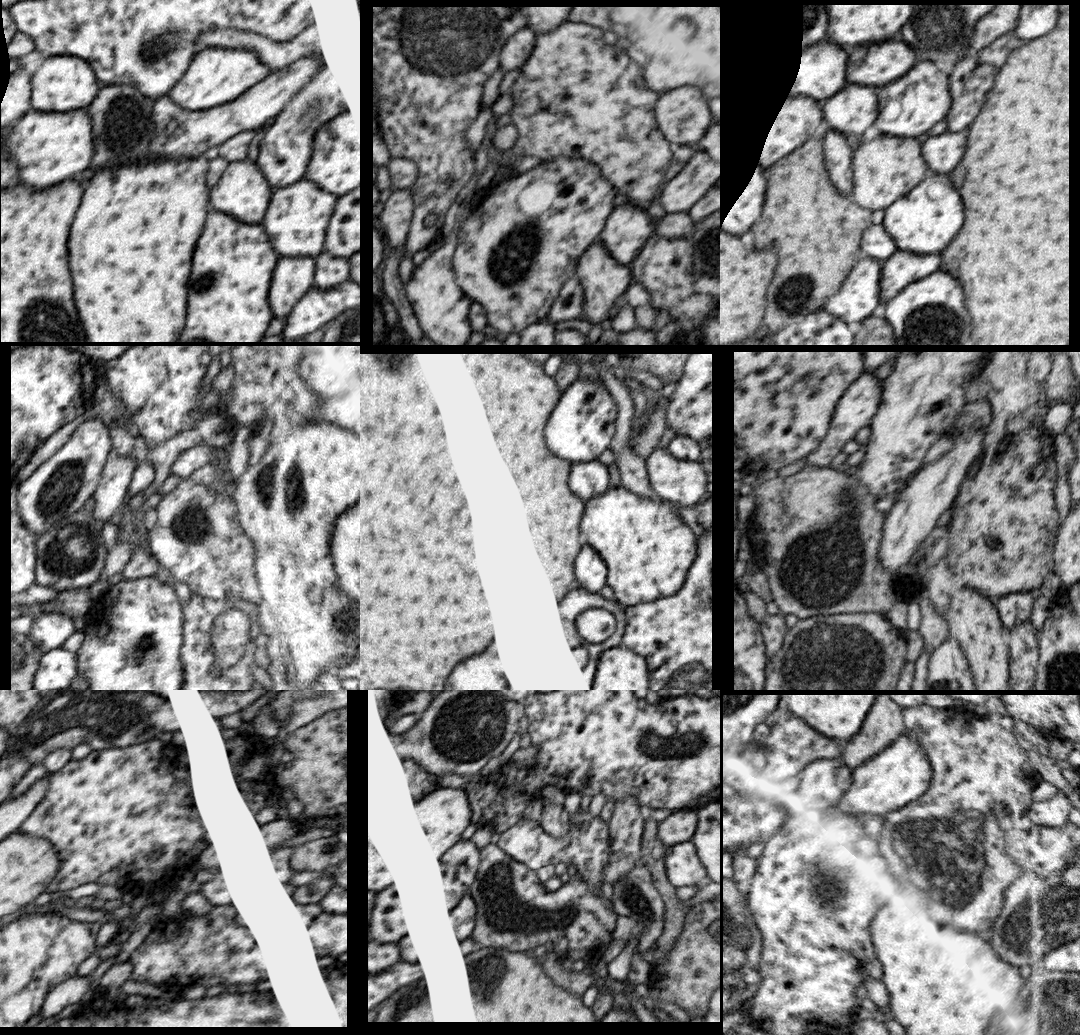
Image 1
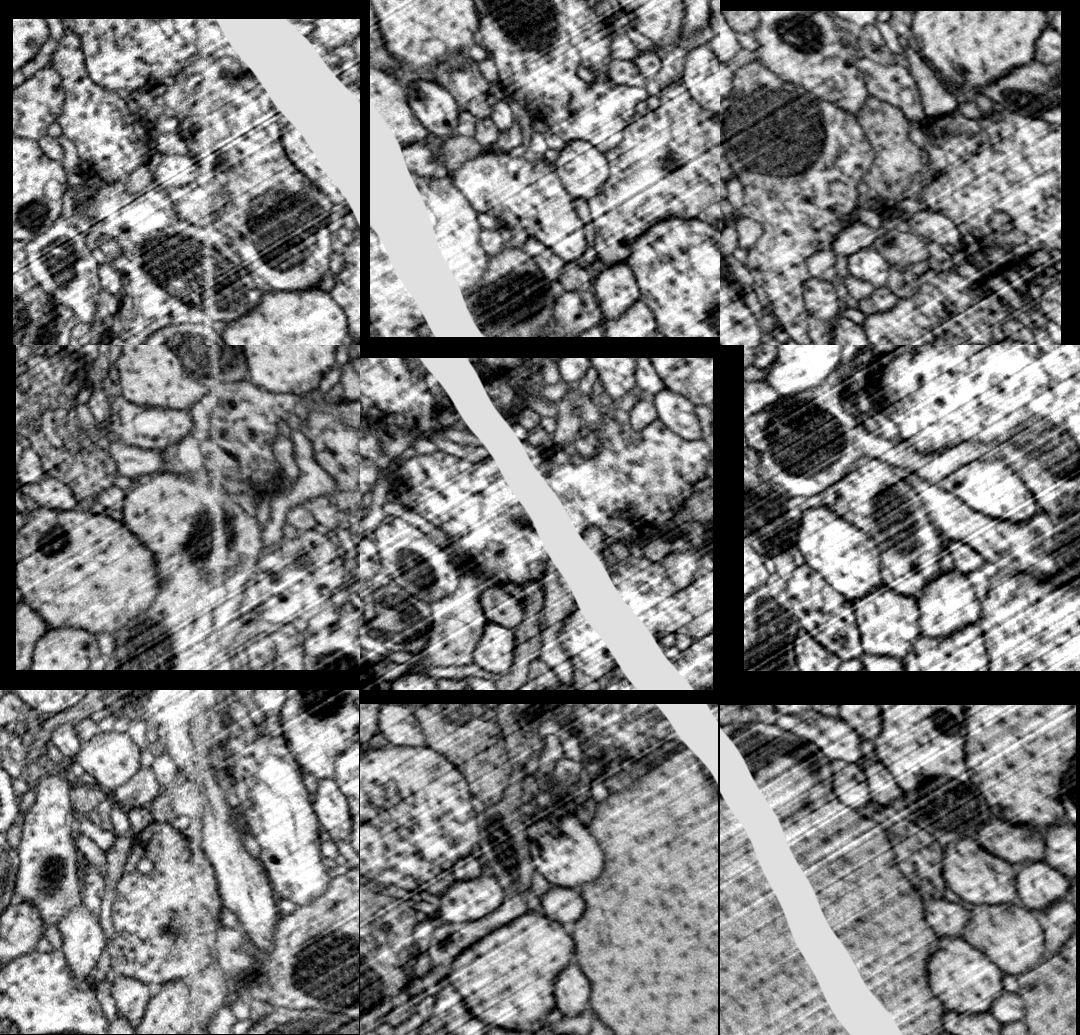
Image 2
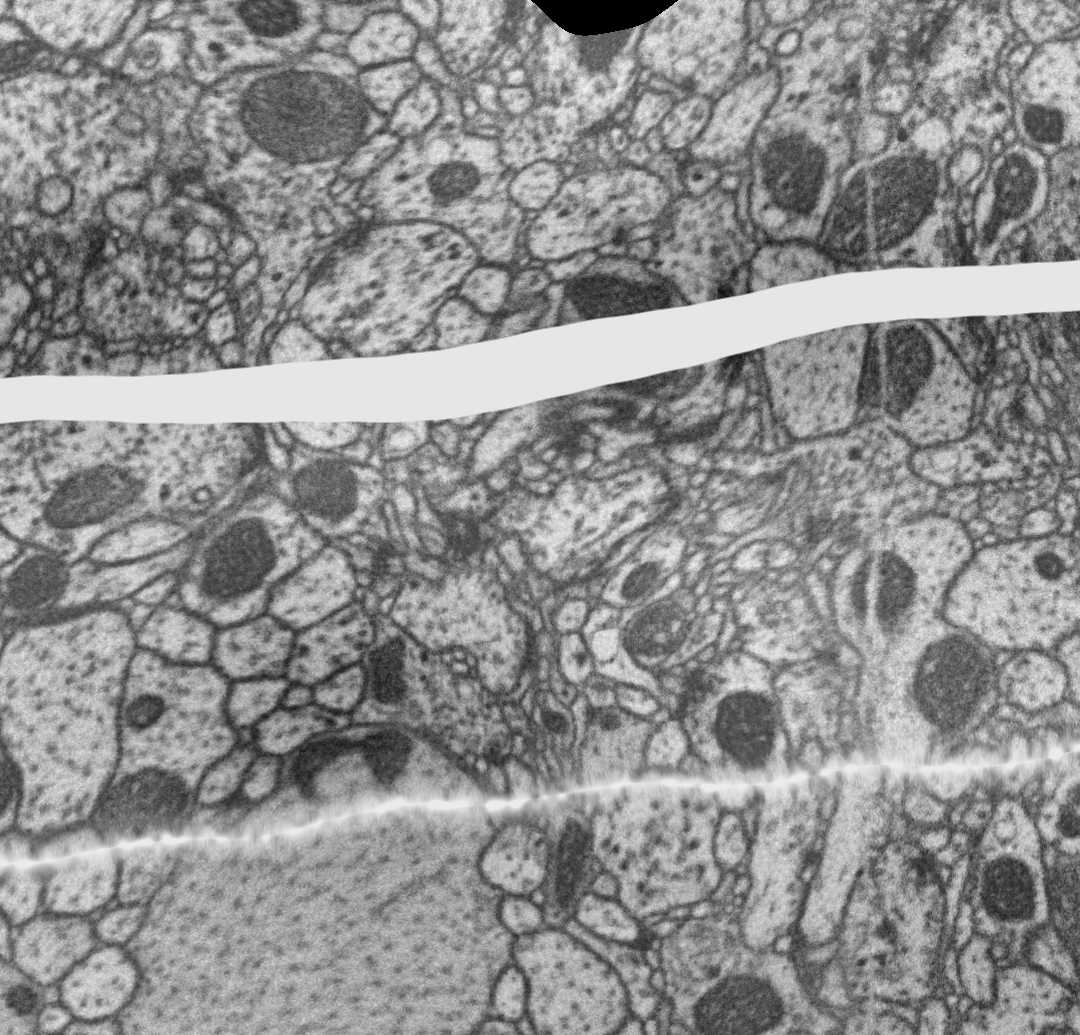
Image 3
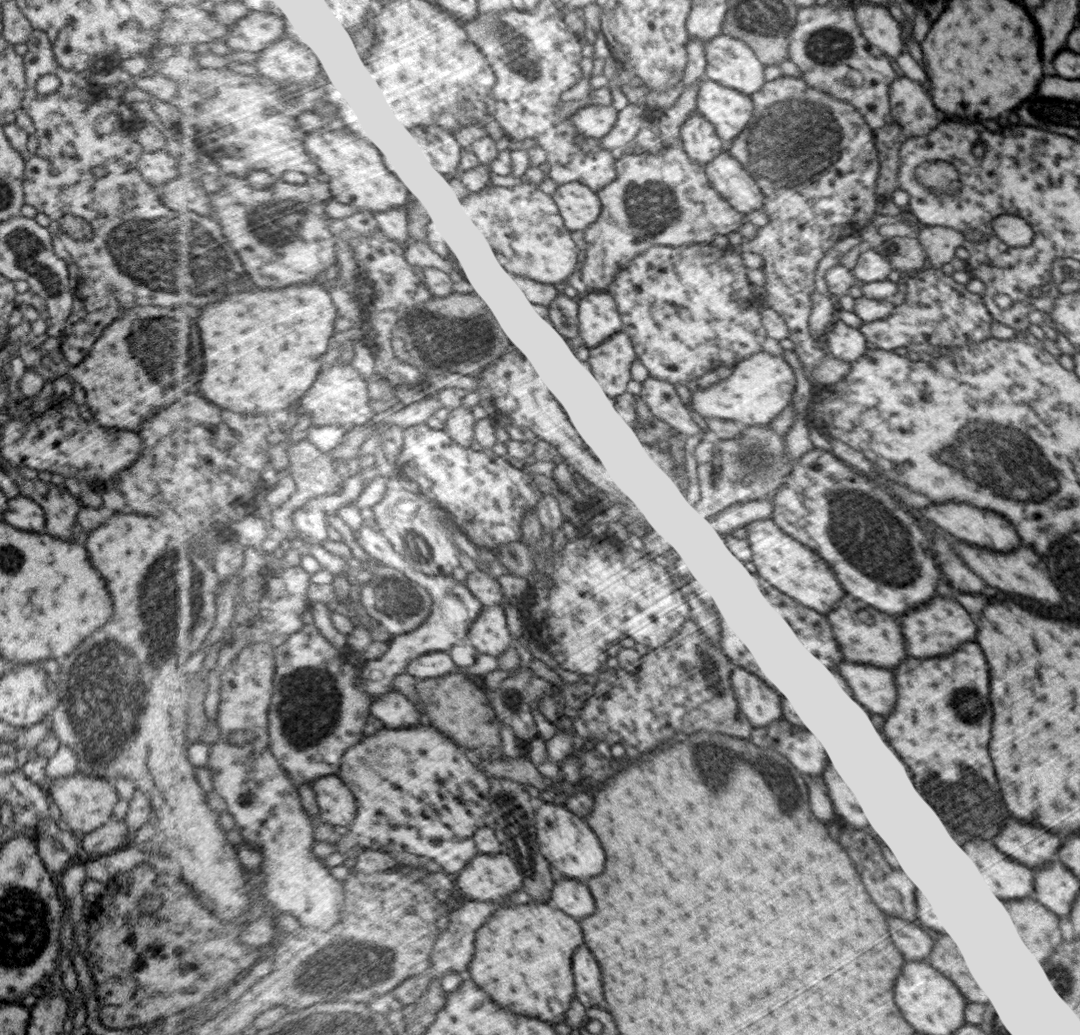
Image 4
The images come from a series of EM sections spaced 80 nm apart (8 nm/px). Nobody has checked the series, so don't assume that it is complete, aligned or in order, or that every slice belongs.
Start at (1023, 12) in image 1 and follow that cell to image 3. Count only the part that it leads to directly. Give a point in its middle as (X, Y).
(257, 782)

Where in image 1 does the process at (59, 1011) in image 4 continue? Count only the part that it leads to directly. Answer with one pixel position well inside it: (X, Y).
(1079, 541)

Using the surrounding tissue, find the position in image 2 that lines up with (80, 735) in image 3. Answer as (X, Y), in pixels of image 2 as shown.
(999, 744)

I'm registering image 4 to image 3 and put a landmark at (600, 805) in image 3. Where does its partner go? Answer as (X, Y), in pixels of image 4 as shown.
(471, 767)

